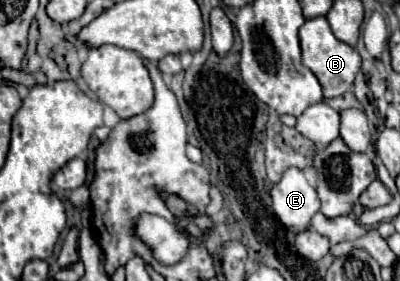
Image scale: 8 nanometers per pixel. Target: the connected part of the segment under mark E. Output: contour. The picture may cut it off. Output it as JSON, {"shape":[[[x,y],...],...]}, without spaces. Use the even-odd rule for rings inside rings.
{"shape":[[[288,169],[272,187],[270,195],[276,217],[282,221],[282,225],[294,233],[310,229],[312,217],[320,211],[320,197],[316,197],[316,189],[306,181],[300,169]]]}

